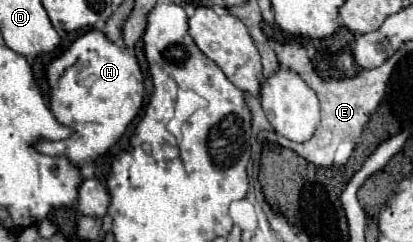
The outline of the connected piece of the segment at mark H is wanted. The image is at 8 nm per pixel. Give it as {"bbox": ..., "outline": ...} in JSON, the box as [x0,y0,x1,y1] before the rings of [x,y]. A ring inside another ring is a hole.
{"bbox":[35,29,143,169],"outline":[[[95,29],[77,37],[47,65],[47,79],[51,87],[49,109],[73,133],[65,141],[39,141],[35,149],[51,157],[63,155],[79,169],[103,155],[125,133],[143,105],[143,75],[135,55],[121,51]]]}

